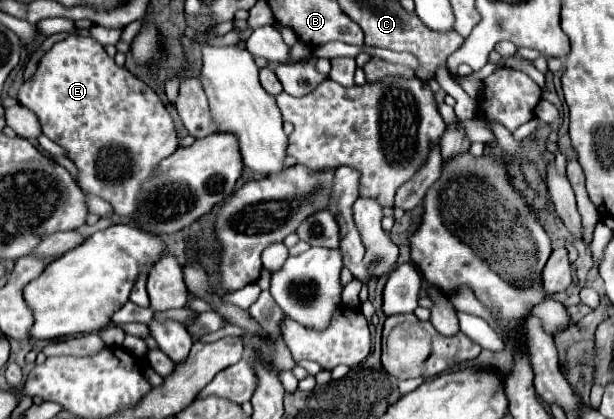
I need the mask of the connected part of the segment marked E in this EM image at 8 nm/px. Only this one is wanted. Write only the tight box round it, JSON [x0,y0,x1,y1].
[17,36,179,218]

